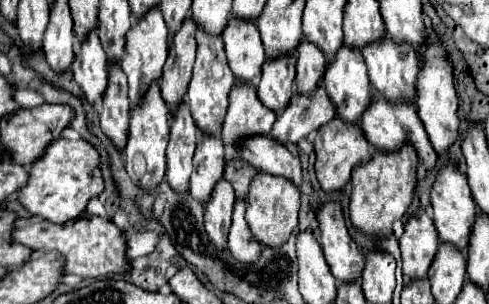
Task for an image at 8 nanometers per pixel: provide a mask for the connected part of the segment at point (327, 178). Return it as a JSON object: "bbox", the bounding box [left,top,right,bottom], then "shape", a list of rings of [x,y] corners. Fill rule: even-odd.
{"bbox":[314,118,370,192],"shape":[[[334,118],[334,120],[330,120],[330,124],[322,126],[322,130],[318,130],[318,136],[314,140],[314,152],[316,152],[314,170],[316,170],[316,178],[322,186],[322,190],[340,192],[348,184],[352,168],[368,162],[370,144],[366,142],[366,138],[362,138],[360,126],[342,126],[342,122],[338,122],[338,118]]]}

